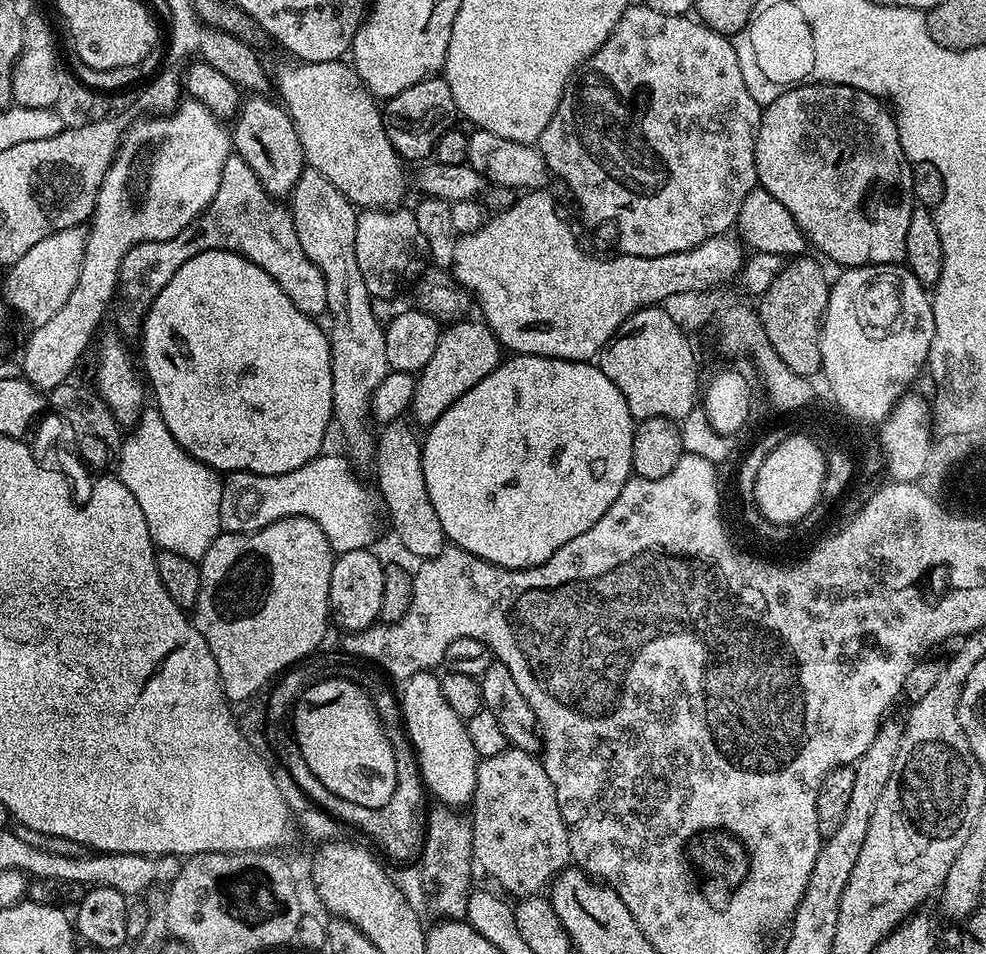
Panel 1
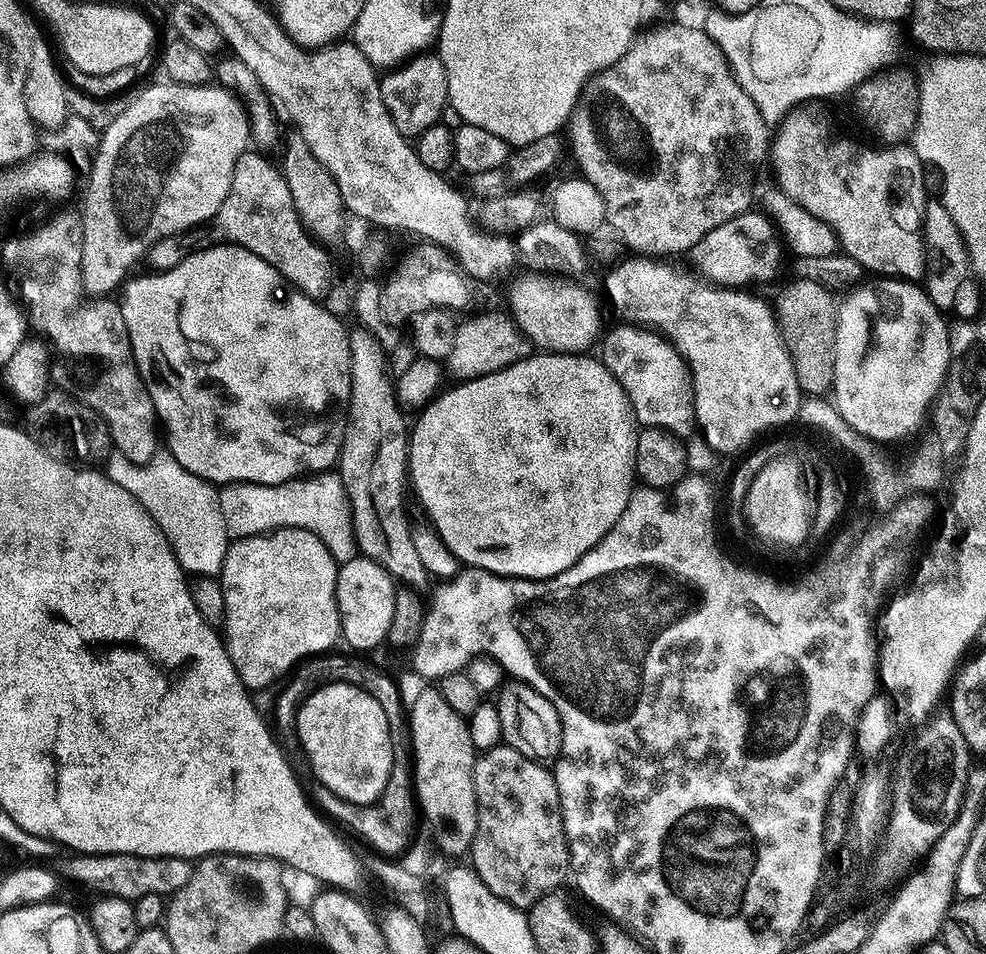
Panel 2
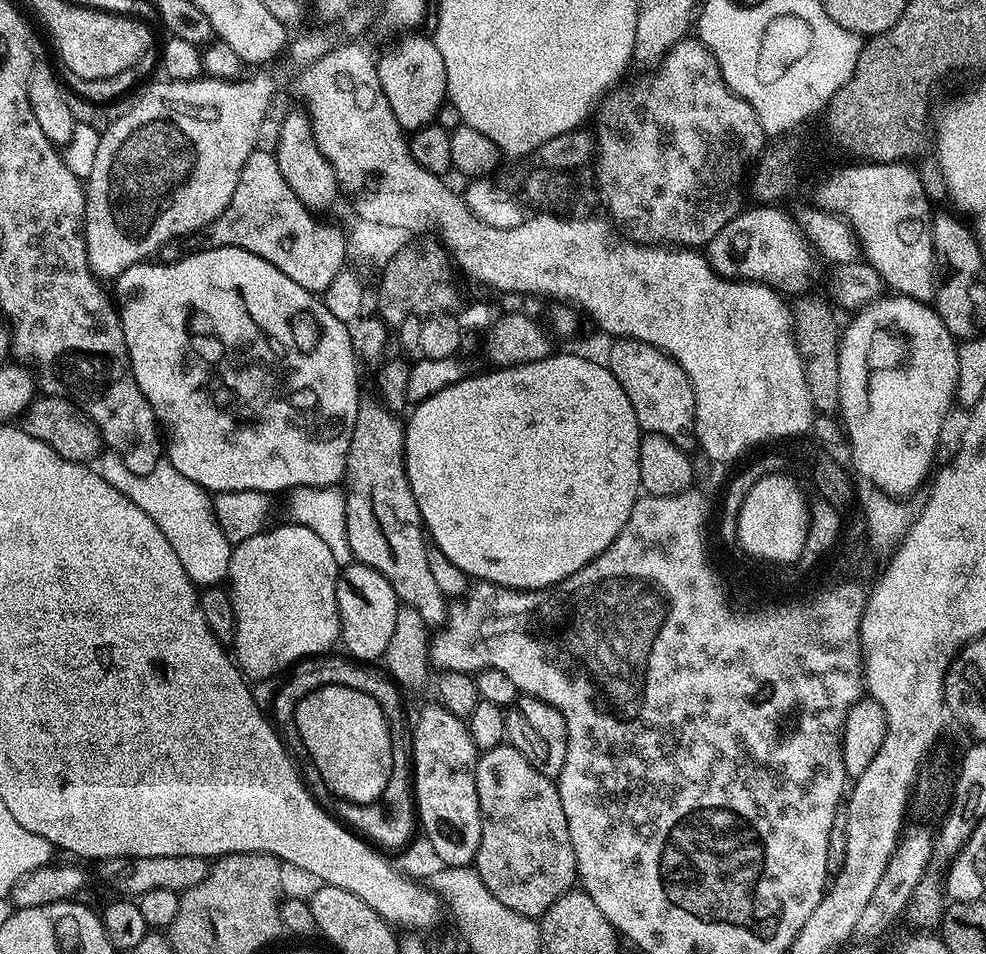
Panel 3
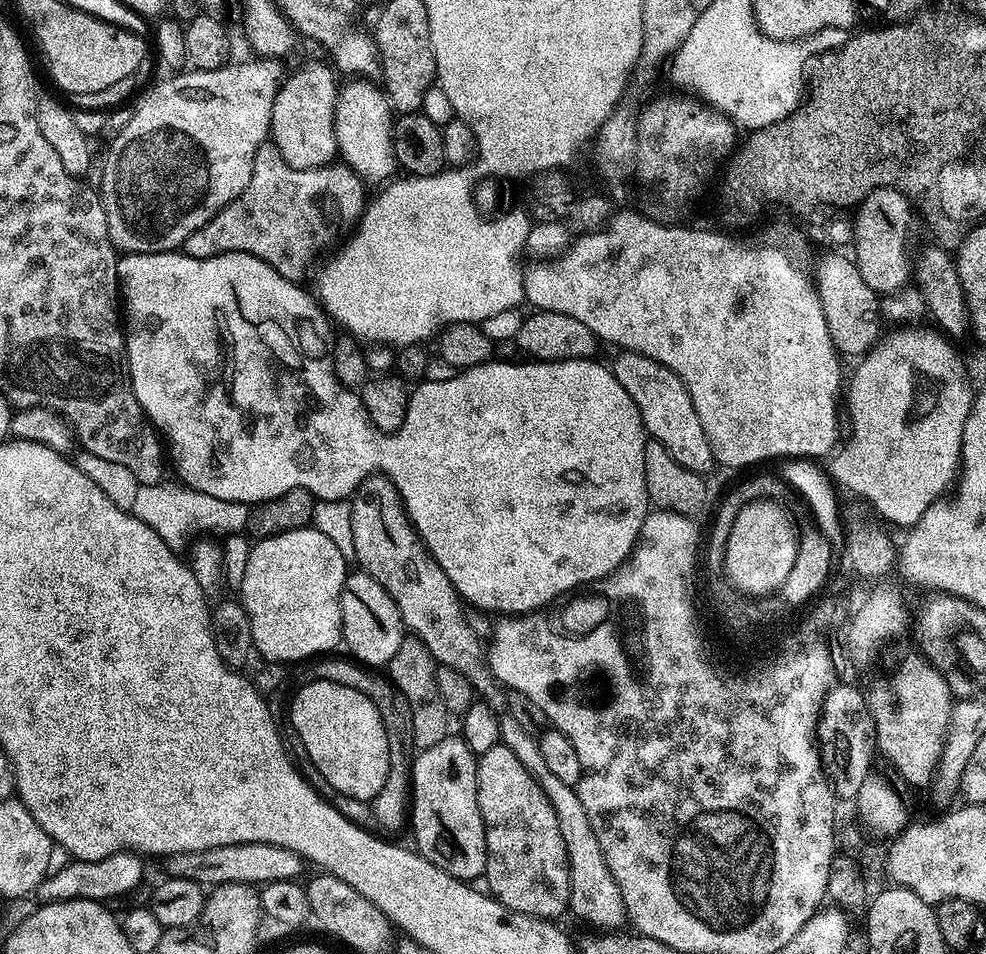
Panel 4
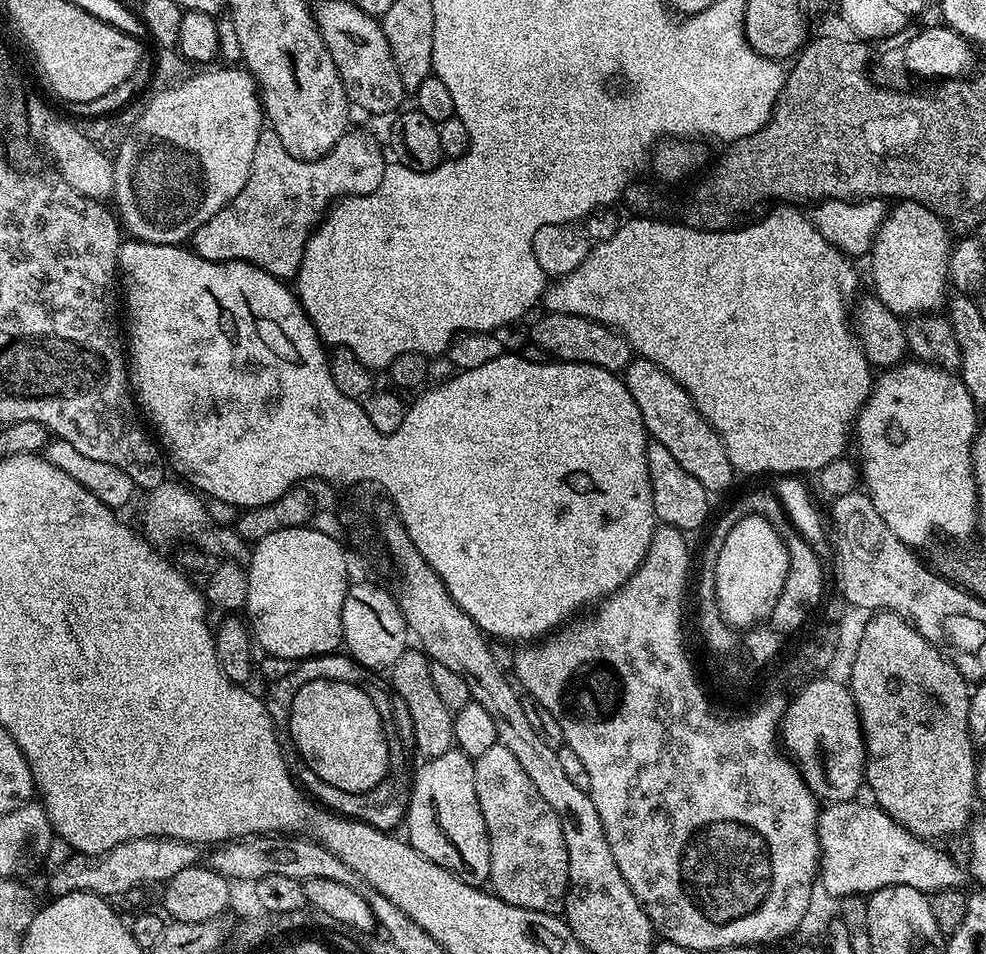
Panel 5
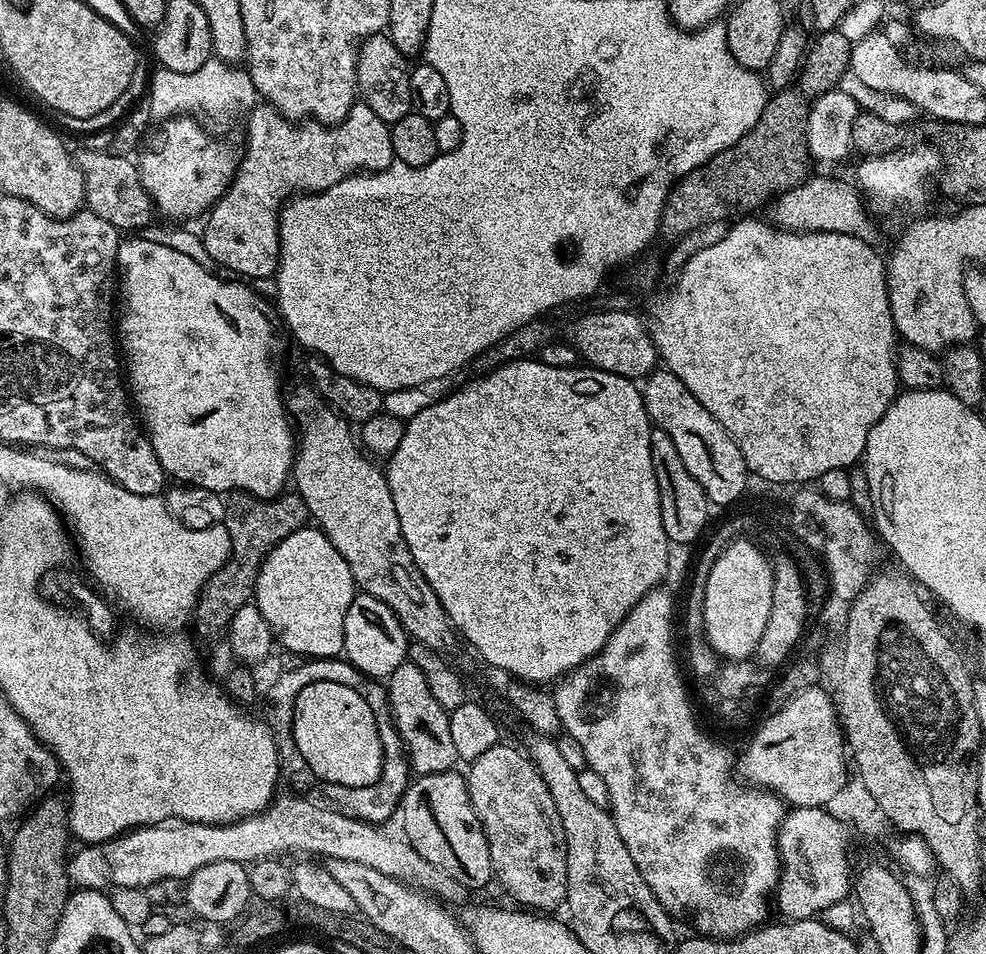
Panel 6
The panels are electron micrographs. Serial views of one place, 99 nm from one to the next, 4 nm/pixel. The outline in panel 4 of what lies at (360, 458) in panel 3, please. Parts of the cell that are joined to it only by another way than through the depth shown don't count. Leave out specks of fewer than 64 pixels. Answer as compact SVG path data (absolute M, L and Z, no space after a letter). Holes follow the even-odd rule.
M383 474L367 476L356 489L350 503L354 526L355 563L363 571L368 572L370 578L377 580L386 590L386 594L390 594L390 598L394 598L405 629L424 643L426 650L430 650L437 665L450 666L450 670L458 670L458 674L462 674L471 682L473 693L483 703L499 705L499 700L500 703L502 700L502 688L488 668L482 640L480 644L479 638L476 637L479 636L477 629L469 626L466 608L456 592L456 587L452 585L450 578L446 578L442 566L438 566L438 562L428 553L428 547L424 545L416 532L416 527L412 525L412 519L409 518L408 511L404 509L404 503L401 502L396 487Z

